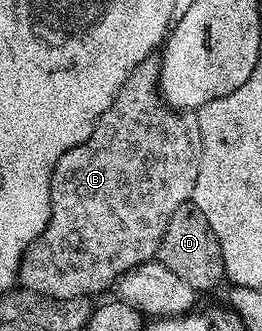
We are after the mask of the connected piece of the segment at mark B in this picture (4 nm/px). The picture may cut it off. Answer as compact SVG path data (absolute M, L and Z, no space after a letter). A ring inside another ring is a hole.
M155 57L143 58L129 73L125 85L117 93L113 105L105 109L105 113L97 121L93 133L84 143L69 149L61 157L61 161L55 163L53 177L51 178L51 216L45 225L45 229L29 245L29 249L19 262L18 282L31 291L36 291L49 297L68 299L69 297L90 296L90 291L101 291L105 287L114 288L129 269L133 269L142 263L152 262L158 256L159 246L165 237L165 229L169 225L169 217L181 209L181 205L192 202L191 194L197 185L197 173L201 165L201 129L198 118L189 111L176 111L168 106L159 93L159 60Z

